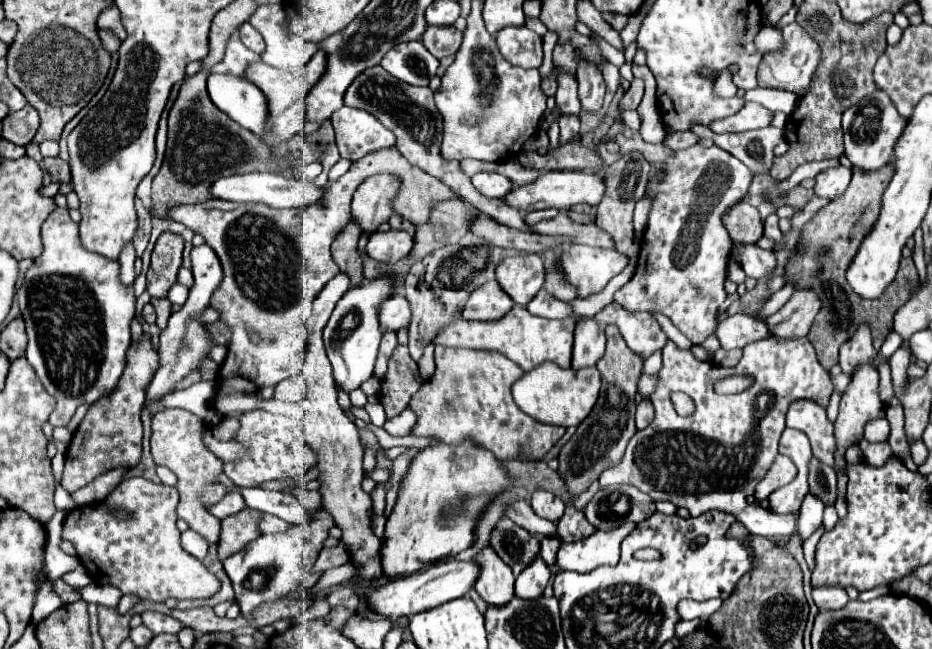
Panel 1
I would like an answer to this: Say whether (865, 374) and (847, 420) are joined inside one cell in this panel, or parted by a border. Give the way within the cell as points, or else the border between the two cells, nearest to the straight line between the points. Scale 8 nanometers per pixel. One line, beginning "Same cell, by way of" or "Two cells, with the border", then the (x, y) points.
Same cell, by way of (852, 397)

